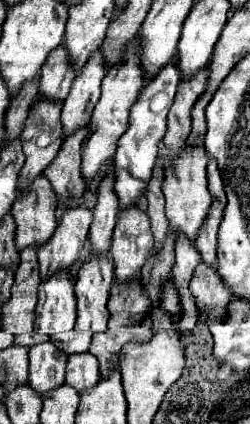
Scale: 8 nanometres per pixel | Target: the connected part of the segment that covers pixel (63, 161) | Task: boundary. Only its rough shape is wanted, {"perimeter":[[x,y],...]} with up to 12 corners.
{"perimeter":[[86,127],[62,143],[44,177],[58,201],[70,197],[80,183],[80,143]]}

